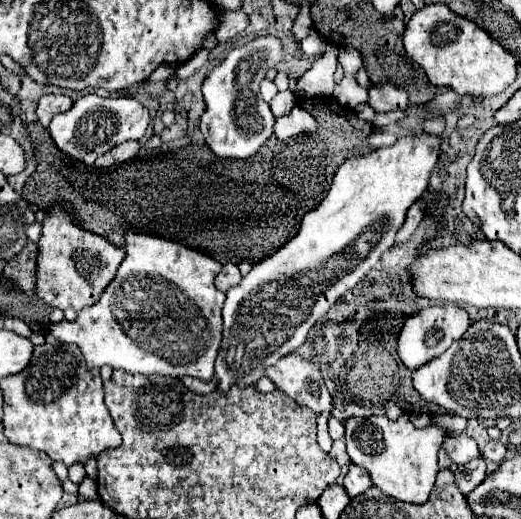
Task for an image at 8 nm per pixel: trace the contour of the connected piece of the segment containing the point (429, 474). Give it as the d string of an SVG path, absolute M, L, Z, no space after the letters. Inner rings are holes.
M371 415L371 417L351 417L345 421L345 441L347 453L351 461L369 471L371 481L383 493L407 501L407 503L425 503L435 483L435 475L439 471L437 451L443 445L447 435L463 433L465 419L457 415L437 415L435 425L415 427L409 421L409 415L401 415L397 421L391 421L387 415Z

